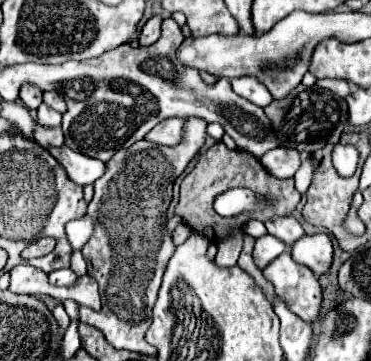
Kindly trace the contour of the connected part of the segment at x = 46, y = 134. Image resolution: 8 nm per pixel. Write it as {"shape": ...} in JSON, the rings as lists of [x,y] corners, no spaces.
{"shape":[[[36,125],[36,133],[34,133],[34,141],[38,141],[42,147],[62,147],[64,145],[64,135],[62,135],[62,129],[56,127],[56,129],[42,129]]]}

